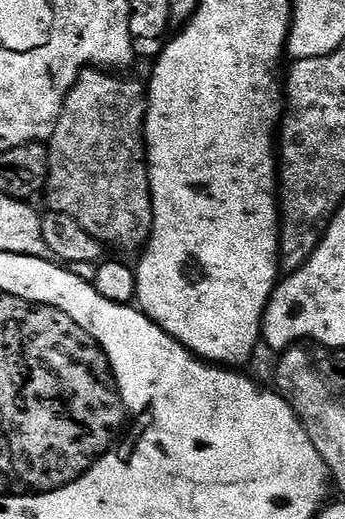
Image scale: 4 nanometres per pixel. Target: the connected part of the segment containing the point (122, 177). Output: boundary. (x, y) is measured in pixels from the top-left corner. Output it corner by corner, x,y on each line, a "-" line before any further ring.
86,69
77,78
77,84
69,90
69,96
65,99
65,107
61,110
57,127
53,131
53,138
48,140
47,143
49,148
48,206
59,213
67,213
71,217
75,217
85,229
106,244
137,242
140,244
142,241
148,240
153,230
153,190
149,179
149,160
145,143
145,114
149,108
149,101
147,87
142,80
140,83
137,79
120,79
117,75
120,74
110,73
105,69

